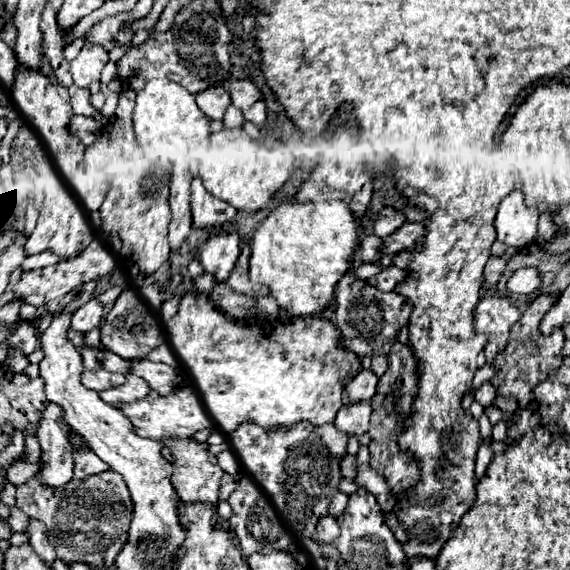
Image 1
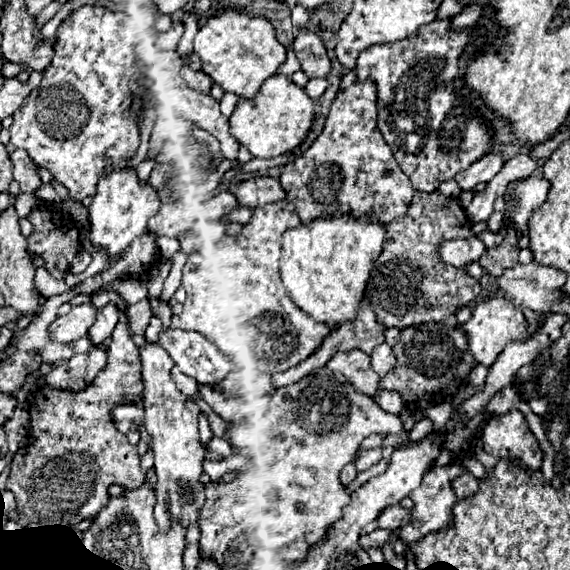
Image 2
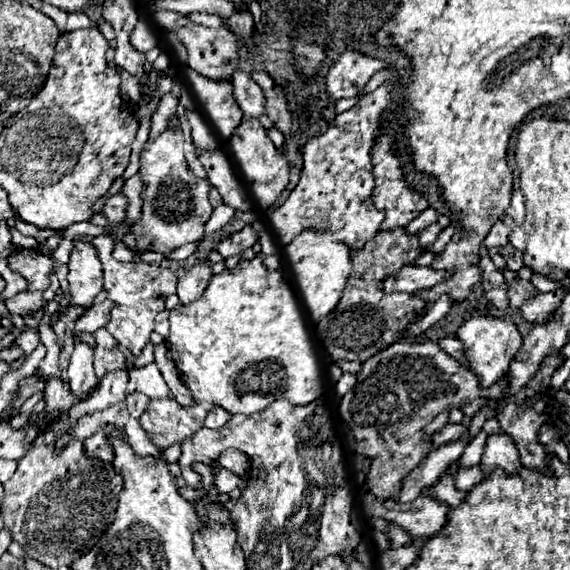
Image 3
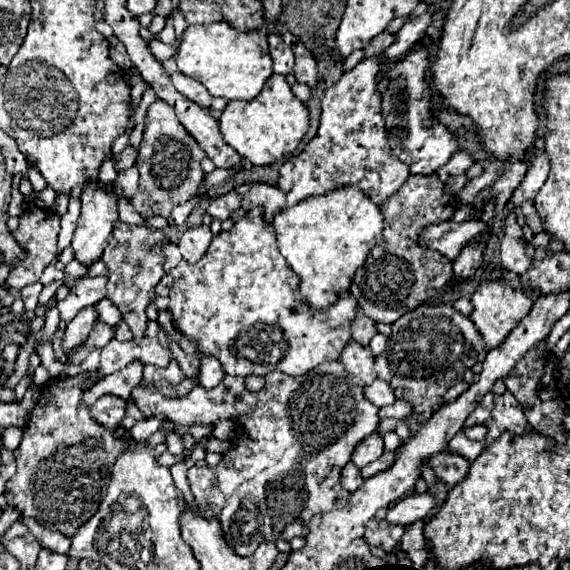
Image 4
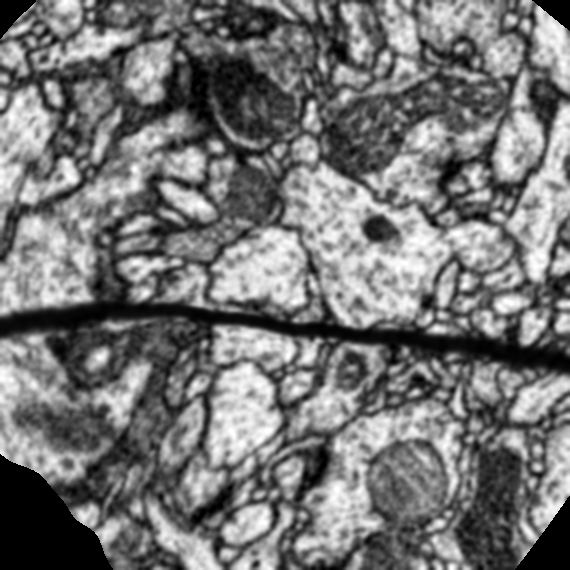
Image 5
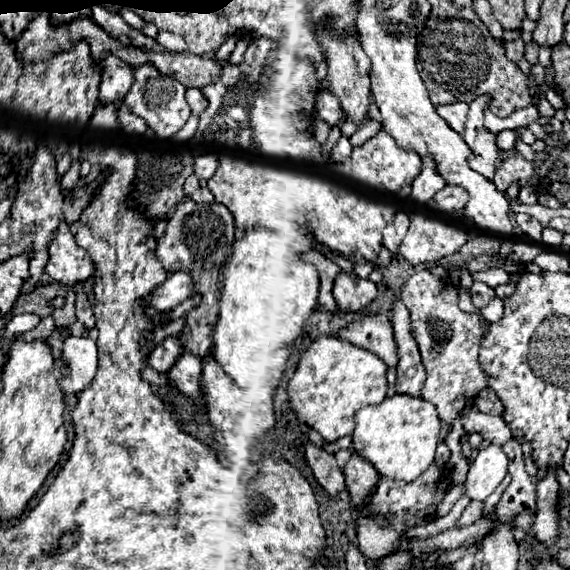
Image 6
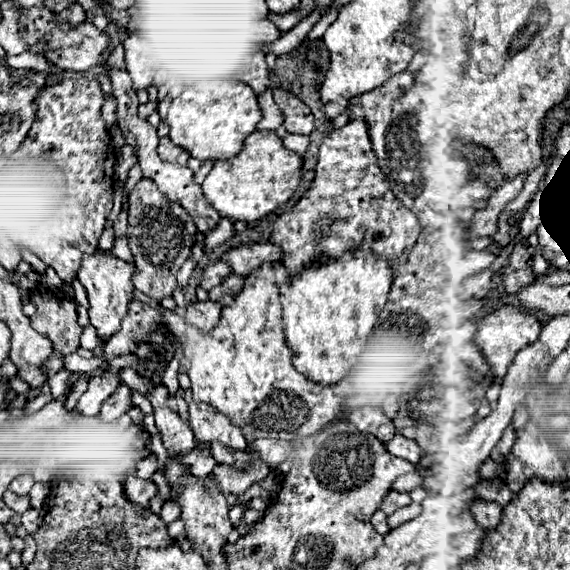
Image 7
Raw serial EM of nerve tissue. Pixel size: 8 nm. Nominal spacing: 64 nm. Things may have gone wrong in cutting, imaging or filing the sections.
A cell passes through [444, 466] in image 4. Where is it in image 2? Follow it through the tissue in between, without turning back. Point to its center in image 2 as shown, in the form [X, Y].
[464, 486]

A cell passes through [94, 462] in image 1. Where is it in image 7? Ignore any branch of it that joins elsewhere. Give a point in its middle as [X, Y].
[138, 491]

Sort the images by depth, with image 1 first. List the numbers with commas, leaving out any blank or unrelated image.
1, 6, 5, 3, 4, 7, 2

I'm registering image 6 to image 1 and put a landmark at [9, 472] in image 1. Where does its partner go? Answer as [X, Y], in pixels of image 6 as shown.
[531, 102]

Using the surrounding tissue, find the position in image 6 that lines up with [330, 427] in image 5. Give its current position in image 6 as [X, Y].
[469, 376]

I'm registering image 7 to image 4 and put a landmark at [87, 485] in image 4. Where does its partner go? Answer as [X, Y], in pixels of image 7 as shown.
[112, 566]

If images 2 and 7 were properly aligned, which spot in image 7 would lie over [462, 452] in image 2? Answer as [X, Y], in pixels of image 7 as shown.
[488, 481]

